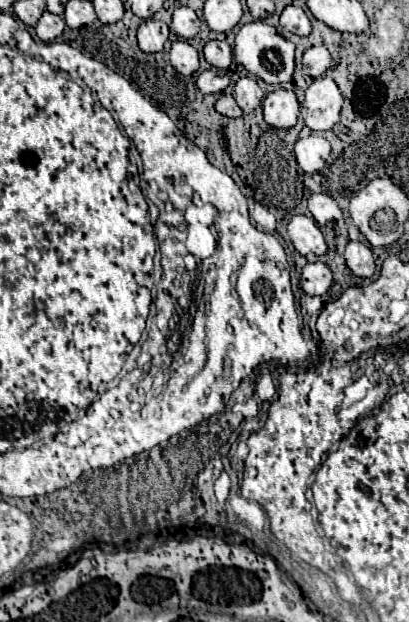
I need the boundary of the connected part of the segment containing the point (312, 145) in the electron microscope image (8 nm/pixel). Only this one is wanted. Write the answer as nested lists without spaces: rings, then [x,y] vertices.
[[[309,134],[295,142],[297,164],[309,174],[323,170],[330,154],[331,144],[321,134]]]

